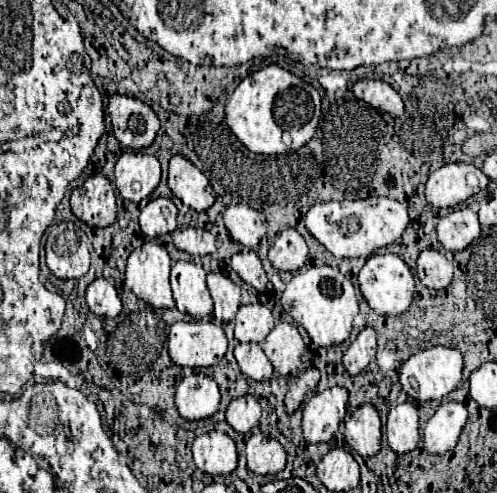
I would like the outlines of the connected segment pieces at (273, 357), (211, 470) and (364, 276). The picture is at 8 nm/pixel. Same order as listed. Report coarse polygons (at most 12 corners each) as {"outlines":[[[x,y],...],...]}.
{"outlines":[[[281,321],[261,341],[275,371],[299,369],[305,343],[295,325]],[[221,431],[193,441],[193,461],[209,475],[237,467],[235,441]],[[375,253],[359,271],[373,311],[401,315],[415,279],[399,255]]]}

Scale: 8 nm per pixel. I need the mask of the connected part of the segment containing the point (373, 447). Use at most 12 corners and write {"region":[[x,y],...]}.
{"region":[[373,405],[345,419],[345,441],[361,457],[377,455],[381,421]]}

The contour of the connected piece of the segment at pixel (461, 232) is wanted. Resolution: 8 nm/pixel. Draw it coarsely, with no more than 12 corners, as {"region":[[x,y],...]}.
{"region":[[455,209],[437,225],[439,243],[465,249],[479,235],[477,213]]}

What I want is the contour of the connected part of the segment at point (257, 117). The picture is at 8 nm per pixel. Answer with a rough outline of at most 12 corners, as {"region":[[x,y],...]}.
{"region":[[267,65],[247,75],[225,121],[253,153],[303,147],[317,89]]}

